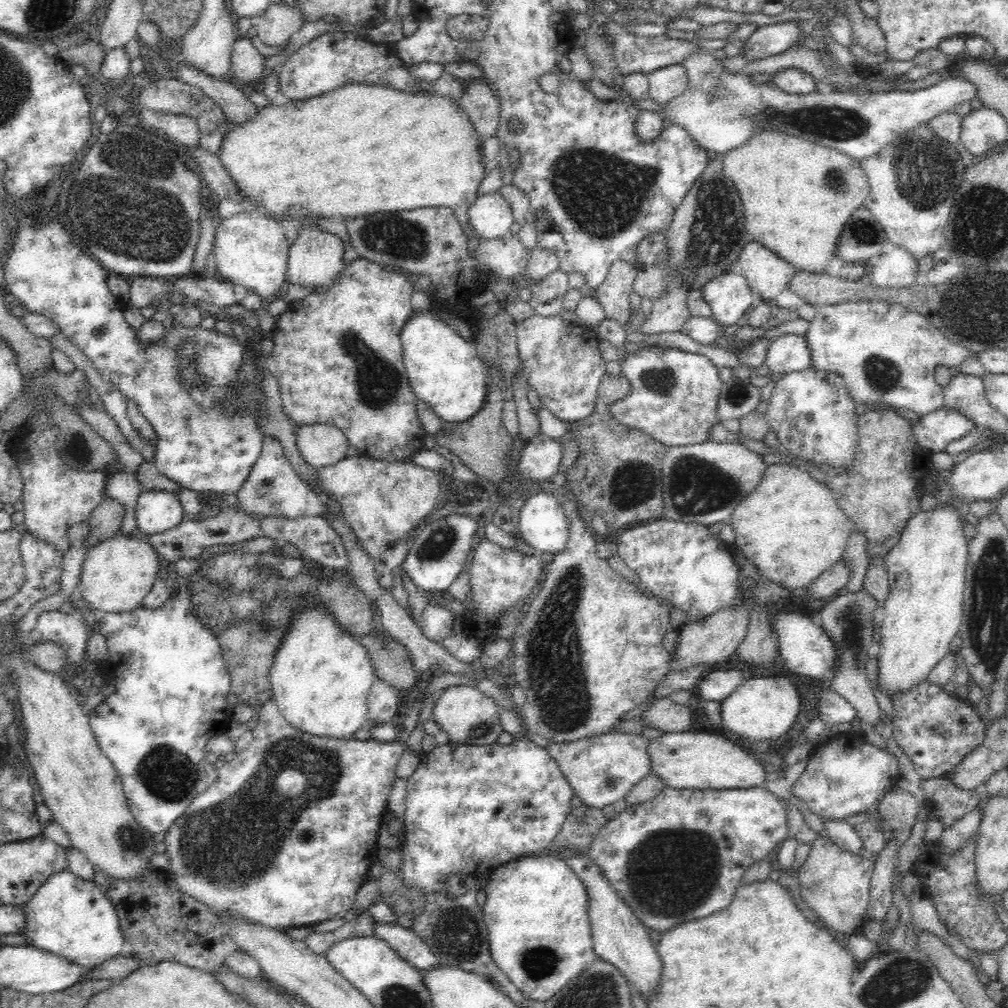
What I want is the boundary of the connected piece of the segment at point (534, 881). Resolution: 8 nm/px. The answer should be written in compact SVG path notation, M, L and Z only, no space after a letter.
M542 852L541 855L522 857L500 865L492 872L482 891L481 909L494 962L527 999L550 1000L572 978L582 974L592 958L597 958L588 918L586 888L560 857Z

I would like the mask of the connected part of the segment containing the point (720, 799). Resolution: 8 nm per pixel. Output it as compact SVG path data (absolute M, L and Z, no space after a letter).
M766 786L720 790L676 790L664 787L662 792L650 802L644 802L644 804L638 804L638 806L629 806L620 816L607 821L603 827L599 828L598 834L591 840L587 853L591 860L597 862L600 871L604 873L604 877L610 881L612 889L634 911L639 921L651 931L652 935L656 936L682 922L692 920L692 918L710 916L712 912L718 912L718 910L726 908L732 902L736 888L741 886L741 879L747 868L764 857L773 857L773 848L780 845L788 835L787 808L788 804L777 798Z

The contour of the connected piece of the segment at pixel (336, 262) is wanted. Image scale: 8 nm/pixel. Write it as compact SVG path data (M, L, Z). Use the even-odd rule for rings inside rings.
M312 217L302 222L296 222L303 230L289 246L289 258L287 262L287 284L300 285L313 289L314 293L322 294L328 292L334 284L338 284L350 266L344 262L344 241L338 235L318 229L316 227L318 218Z

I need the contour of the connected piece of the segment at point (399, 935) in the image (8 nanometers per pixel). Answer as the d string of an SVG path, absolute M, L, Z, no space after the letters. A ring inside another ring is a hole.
M372 918L374 924L374 936L386 941L398 956L402 957L406 962L420 970L428 970L434 966L440 966L440 960L432 953L430 947L413 929L406 929L396 925L394 922L380 922Z

